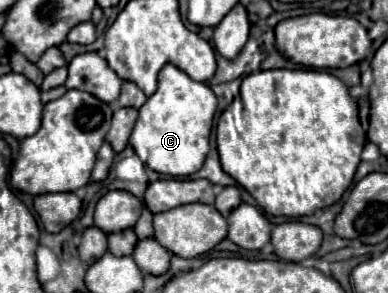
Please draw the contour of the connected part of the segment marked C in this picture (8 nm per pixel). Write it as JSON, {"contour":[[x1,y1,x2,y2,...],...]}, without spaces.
{"contour":[[166,64,158,74,158,90,140,108,130,146,150,170,166,176,190,176,202,168,209,152,214,114,216,96,210,86,188,78,180,68]]}

